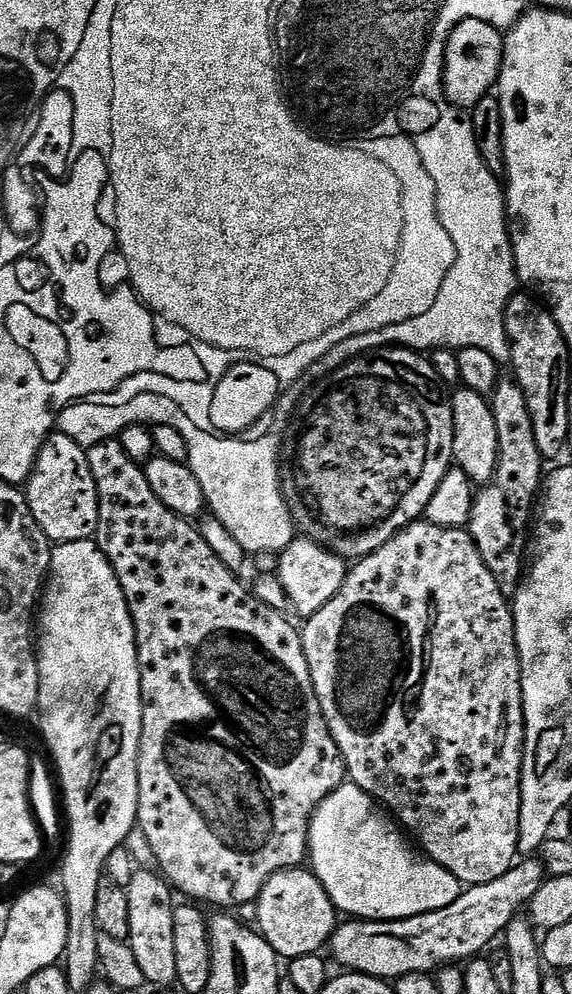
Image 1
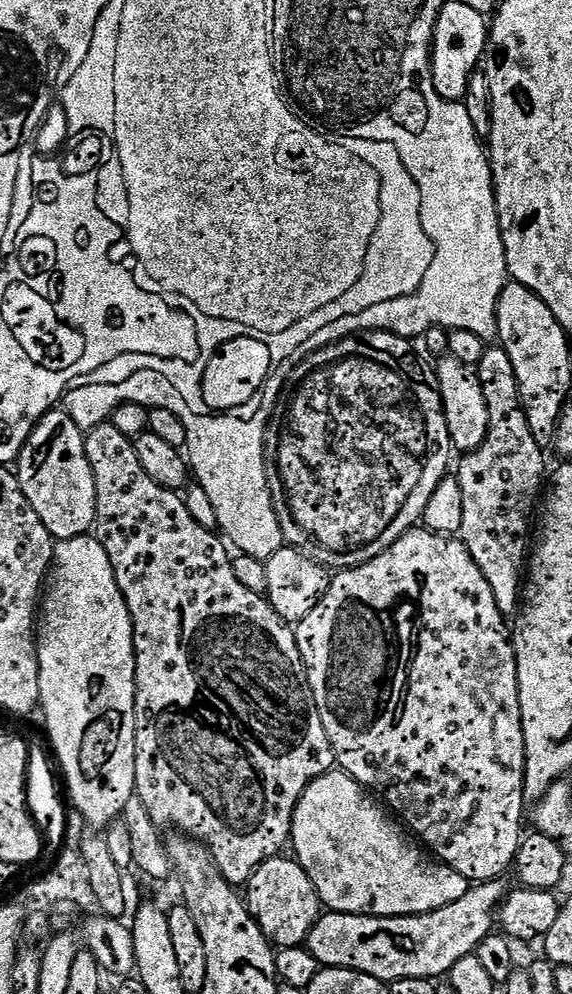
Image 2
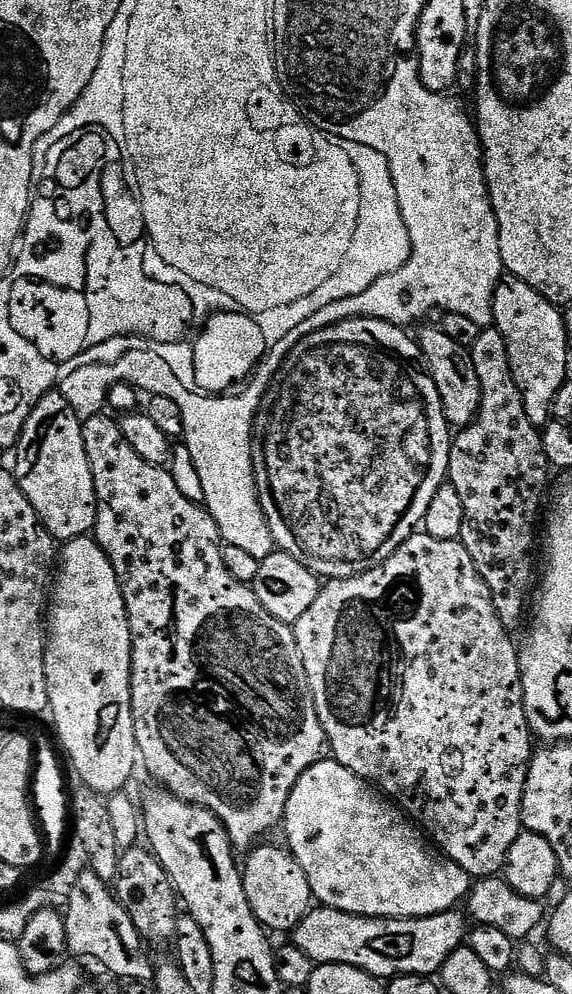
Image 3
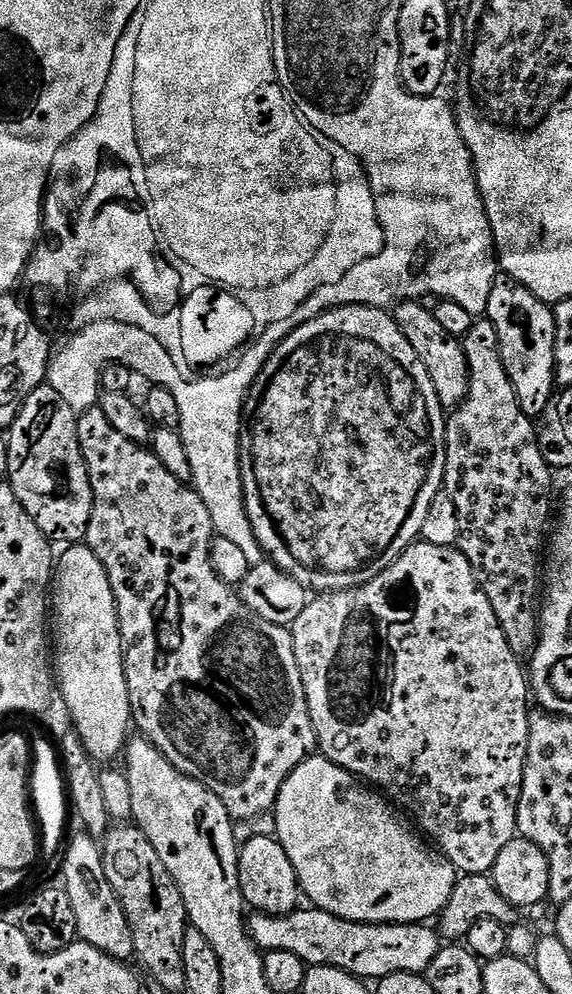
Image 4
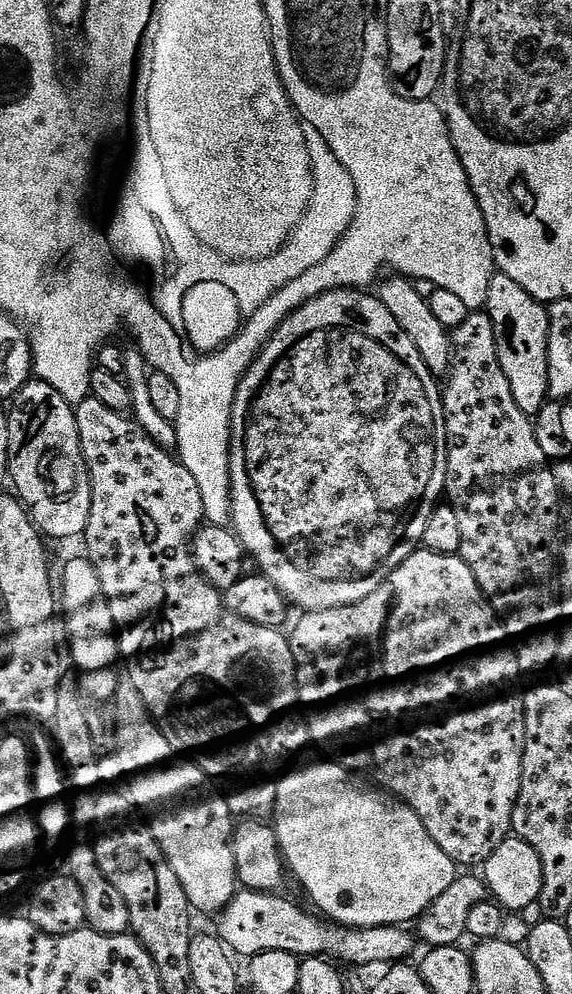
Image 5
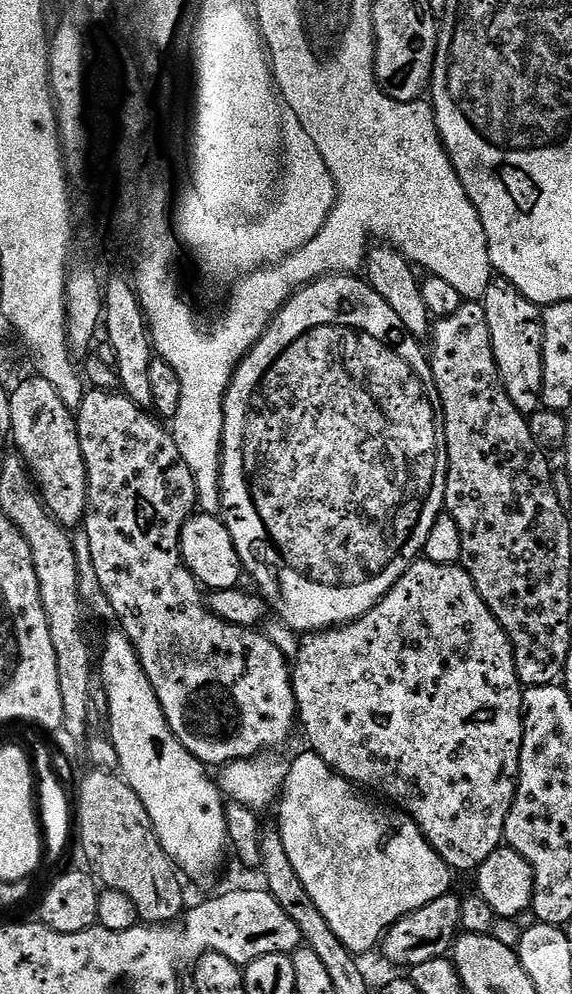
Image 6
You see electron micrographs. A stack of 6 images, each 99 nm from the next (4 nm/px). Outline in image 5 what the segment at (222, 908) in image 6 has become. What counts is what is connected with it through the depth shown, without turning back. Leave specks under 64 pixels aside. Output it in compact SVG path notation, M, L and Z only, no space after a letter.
M240 890L224 907L224 911L219 913L218 935L237 957L251 958L260 952L282 950L301 958L319 956L331 958L341 965L357 964L360 968L368 968L371 964L399 965L407 961L404 959L412 952L412 940L403 927L341 928L339 924L325 922L323 919L315 920L310 913L303 912L298 905L291 904L280 896L282 895Z

